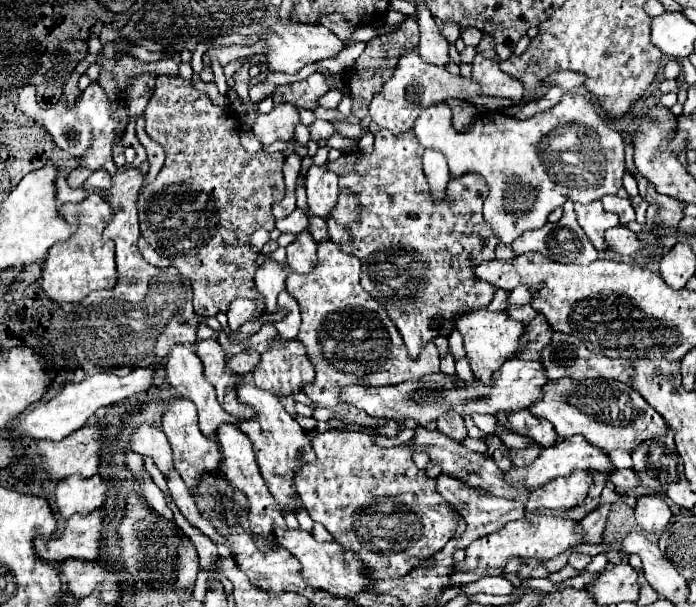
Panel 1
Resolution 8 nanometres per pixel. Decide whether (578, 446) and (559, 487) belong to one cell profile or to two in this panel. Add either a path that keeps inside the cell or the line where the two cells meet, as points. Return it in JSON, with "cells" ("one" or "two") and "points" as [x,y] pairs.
{"cells":"two","points":[[527,503],[529,503],[529,499],[531,499],[535,491],[543,489],[554,478],[568,476],[575,469],[591,469],[594,472]]}

